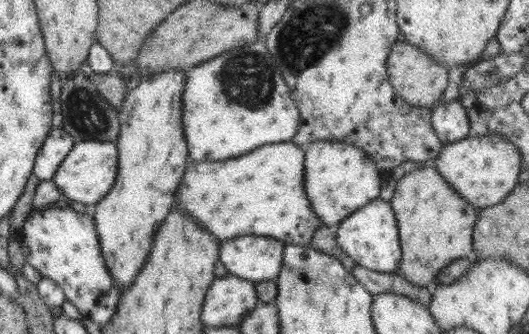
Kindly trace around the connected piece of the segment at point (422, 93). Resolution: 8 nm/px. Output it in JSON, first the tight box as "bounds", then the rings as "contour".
{"bounds":[387,42,447,108],"contour":[[[395,42],[387,58],[387,73],[395,93],[413,106],[432,108],[439,103],[447,87],[447,72],[443,64],[407,42]]]}

